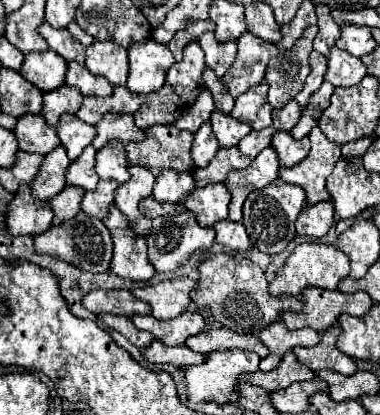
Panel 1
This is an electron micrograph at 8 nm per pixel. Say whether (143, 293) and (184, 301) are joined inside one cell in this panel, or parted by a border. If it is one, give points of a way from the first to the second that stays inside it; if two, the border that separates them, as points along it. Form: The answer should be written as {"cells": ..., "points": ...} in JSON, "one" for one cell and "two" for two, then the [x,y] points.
{"cells":"one","points":[[164,297]]}

